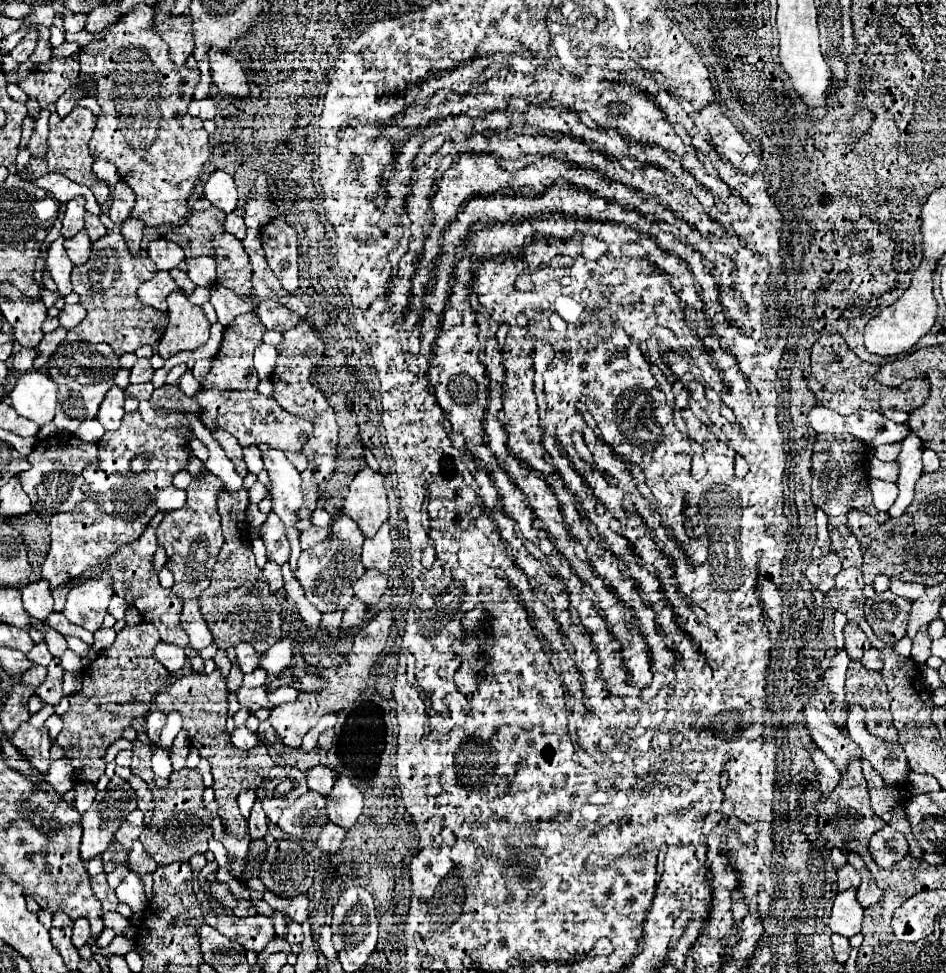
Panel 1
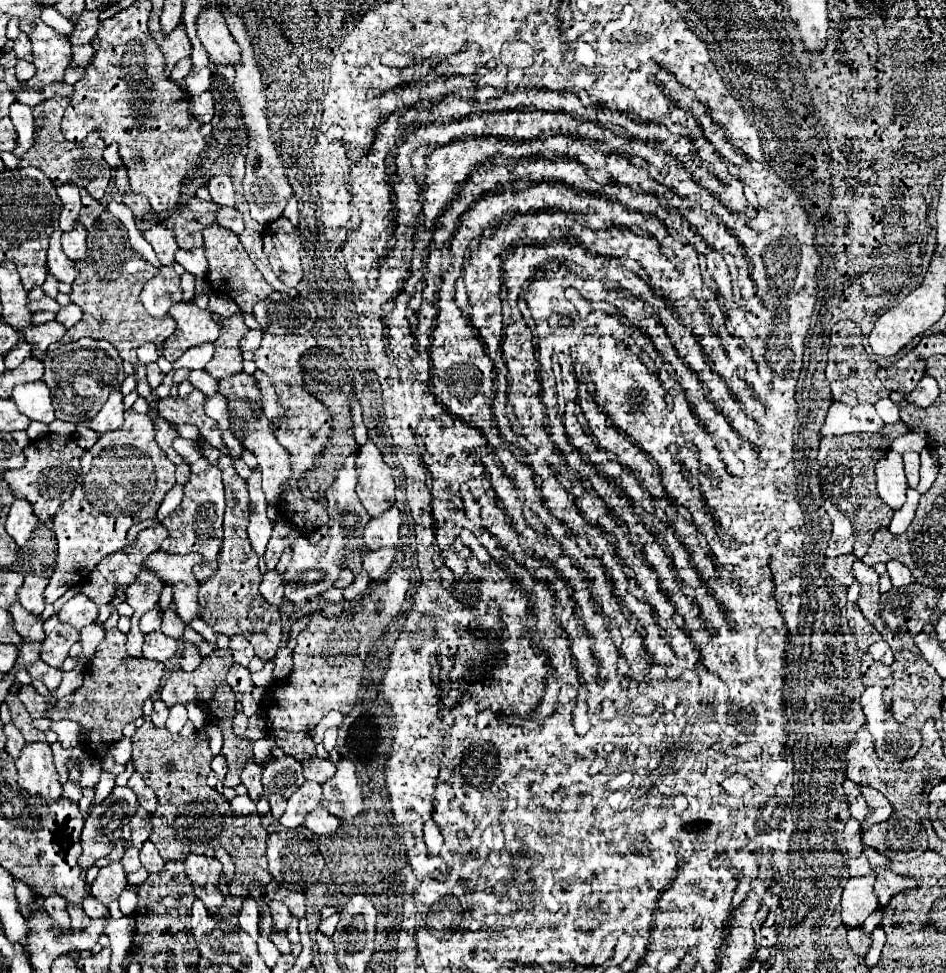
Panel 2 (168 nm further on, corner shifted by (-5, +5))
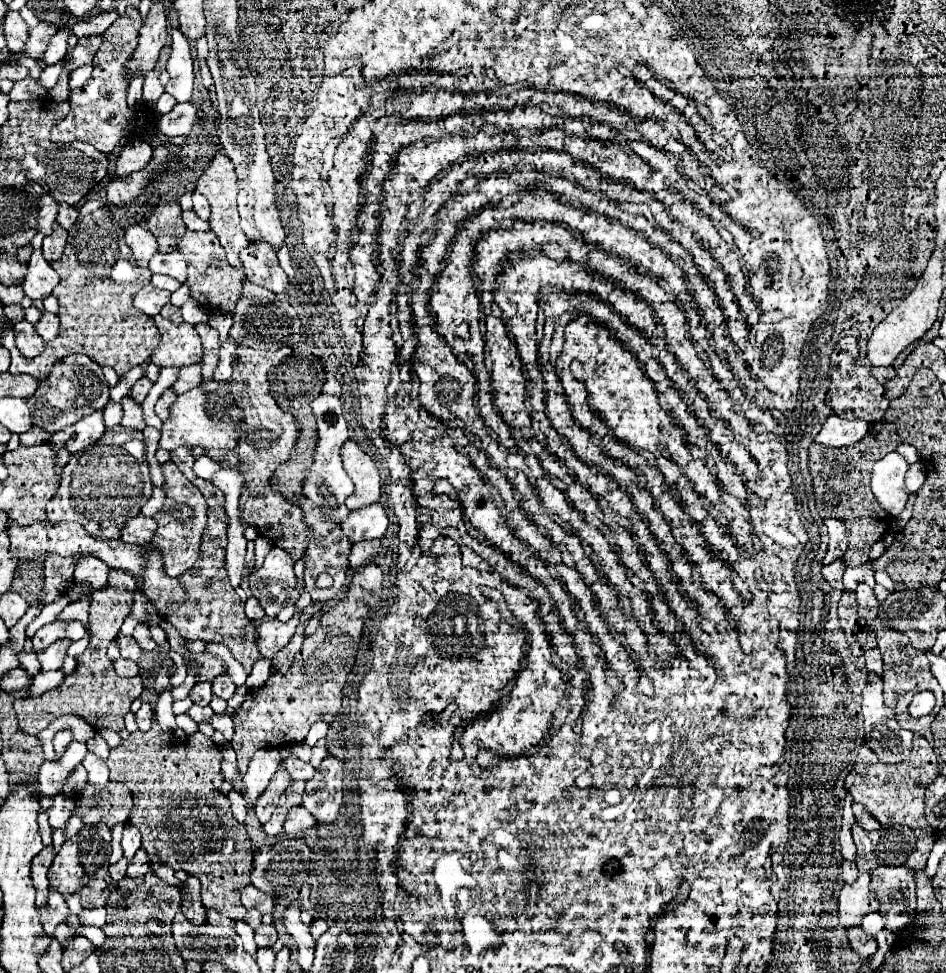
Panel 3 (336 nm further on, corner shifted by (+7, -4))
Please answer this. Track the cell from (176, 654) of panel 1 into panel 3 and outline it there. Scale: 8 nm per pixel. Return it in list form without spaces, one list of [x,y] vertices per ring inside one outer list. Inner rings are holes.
[[[121,634],[121,636],[117,638],[117,642],[119,642],[119,648],[121,648],[121,656],[123,656],[123,658],[129,658],[129,660],[133,660],[133,662],[139,662],[139,658],[143,656],[143,648],[135,642],[135,638]]]

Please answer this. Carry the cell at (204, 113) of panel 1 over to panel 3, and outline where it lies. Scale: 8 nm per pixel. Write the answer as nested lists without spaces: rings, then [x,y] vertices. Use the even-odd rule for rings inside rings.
[[[185,102],[175,104],[175,108],[169,114],[163,114],[157,122],[157,128],[165,136],[175,138],[175,136],[187,136],[193,130],[195,122],[197,122],[197,110],[191,102]]]

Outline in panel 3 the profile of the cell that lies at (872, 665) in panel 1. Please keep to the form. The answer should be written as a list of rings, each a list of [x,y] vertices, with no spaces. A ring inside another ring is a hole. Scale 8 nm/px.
[[[879,648],[865,652],[865,666],[867,666],[869,672],[881,674],[881,664],[883,664],[883,660],[881,660],[881,654],[879,654]]]

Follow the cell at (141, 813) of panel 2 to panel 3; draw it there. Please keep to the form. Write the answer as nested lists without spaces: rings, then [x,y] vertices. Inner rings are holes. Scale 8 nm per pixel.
[[[131,822],[125,824],[121,846],[123,846],[123,852],[125,852],[127,860],[131,860],[135,856],[135,852],[139,850],[139,846],[141,846],[141,832]]]

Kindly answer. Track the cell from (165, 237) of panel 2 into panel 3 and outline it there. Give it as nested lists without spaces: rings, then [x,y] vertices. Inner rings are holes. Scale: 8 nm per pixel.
[[[133,224],[127,228],[125,232],[125,240],[129,244],[129,248],[133,250],[133,256],[135,256],[135,262],[139,266],[147,266],[149,260],[159,252],[159,246],[157,246],[157,238],[143,226],[143,224]]]

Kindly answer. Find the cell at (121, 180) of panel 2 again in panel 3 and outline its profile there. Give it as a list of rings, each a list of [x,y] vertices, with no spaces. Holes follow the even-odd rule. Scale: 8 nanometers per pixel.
[[[133,140],[129,142],[123,152],[119,154],[117,162],[115,162],[115,176],[117,178],[125,178],[137,170],[143,170],[151,158],[151,146],[143,140]]]

